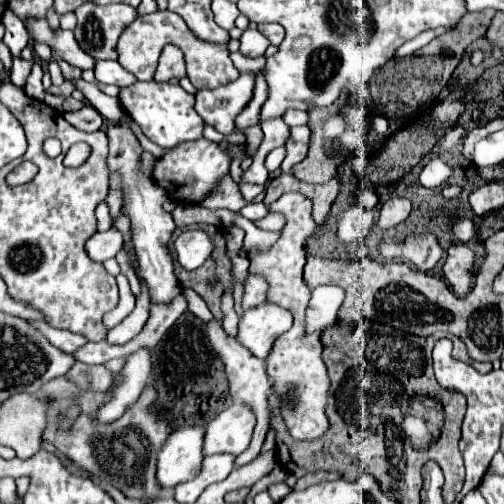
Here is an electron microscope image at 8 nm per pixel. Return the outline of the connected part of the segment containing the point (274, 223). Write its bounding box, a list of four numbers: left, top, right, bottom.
[256,213,284,231]

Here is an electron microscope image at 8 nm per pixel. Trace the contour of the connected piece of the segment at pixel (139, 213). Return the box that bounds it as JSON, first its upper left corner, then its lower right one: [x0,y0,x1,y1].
[104,125,180,303]

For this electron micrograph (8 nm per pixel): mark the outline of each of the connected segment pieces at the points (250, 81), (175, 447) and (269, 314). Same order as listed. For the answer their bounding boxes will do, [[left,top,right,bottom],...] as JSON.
[[196,75,254,135],[156,427,204,489],[236,303,292,359]]

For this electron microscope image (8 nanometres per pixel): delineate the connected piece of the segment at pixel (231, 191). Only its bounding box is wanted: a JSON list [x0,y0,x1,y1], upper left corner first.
[200,175,246,211]

